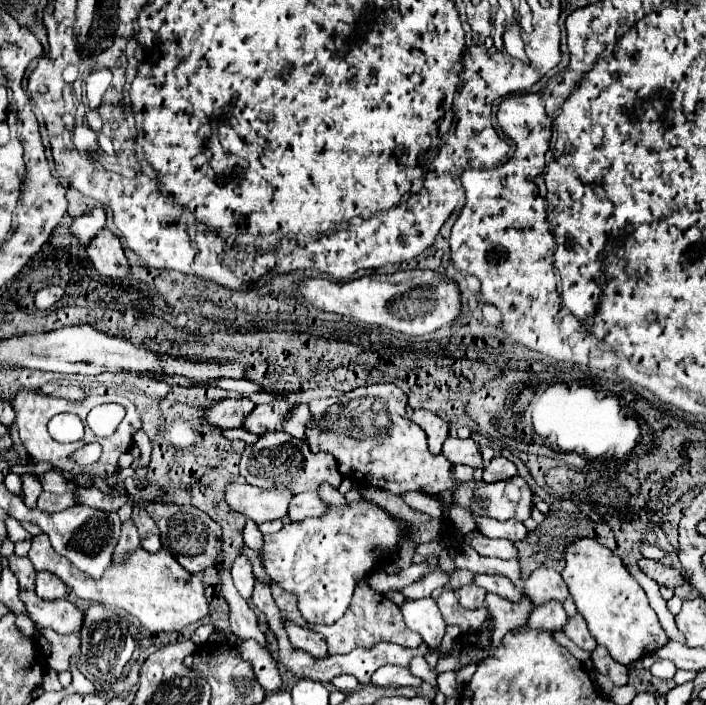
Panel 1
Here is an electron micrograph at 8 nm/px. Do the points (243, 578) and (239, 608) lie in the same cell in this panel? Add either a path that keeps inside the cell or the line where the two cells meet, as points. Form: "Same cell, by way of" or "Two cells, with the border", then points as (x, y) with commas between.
Two cells, with the border (231, 569), (231, 575), (233, 578), (235, 589), (238, 590), (238, 592), (242, 595), (242, 598), (244, 598), (244, 600), (250, 602)

